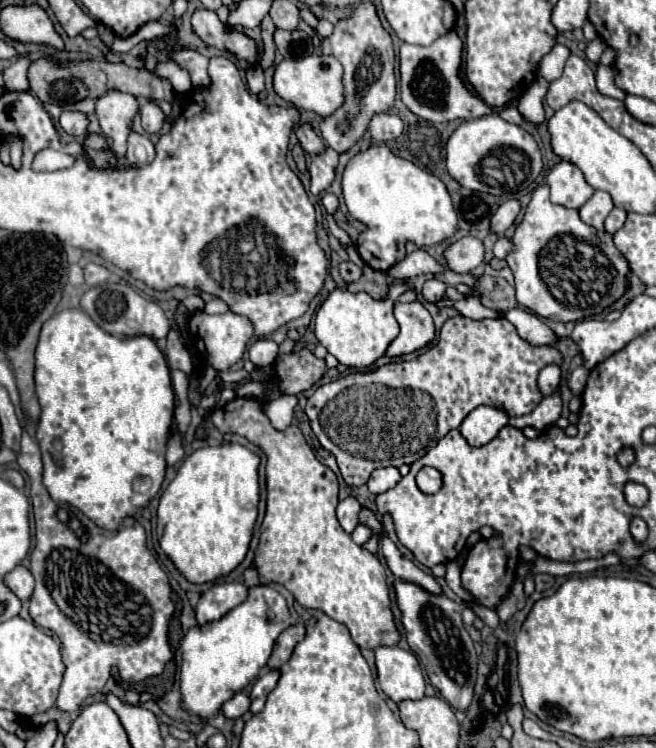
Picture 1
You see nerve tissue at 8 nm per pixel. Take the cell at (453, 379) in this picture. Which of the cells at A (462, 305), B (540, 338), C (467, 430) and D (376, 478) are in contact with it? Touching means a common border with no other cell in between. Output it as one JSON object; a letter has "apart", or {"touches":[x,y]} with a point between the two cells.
{"A":{"touches":[479,319]},"B":{"touches":[524,338]},"C":{"touches":[489,406]},"D":{"touches":[380,468]}}

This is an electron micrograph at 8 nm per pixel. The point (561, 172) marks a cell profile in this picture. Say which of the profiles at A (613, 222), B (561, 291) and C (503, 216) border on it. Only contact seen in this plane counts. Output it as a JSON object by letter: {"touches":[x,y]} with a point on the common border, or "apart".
{"A":"apart","B":{"touches":[557,204]},"C":"apart"}

